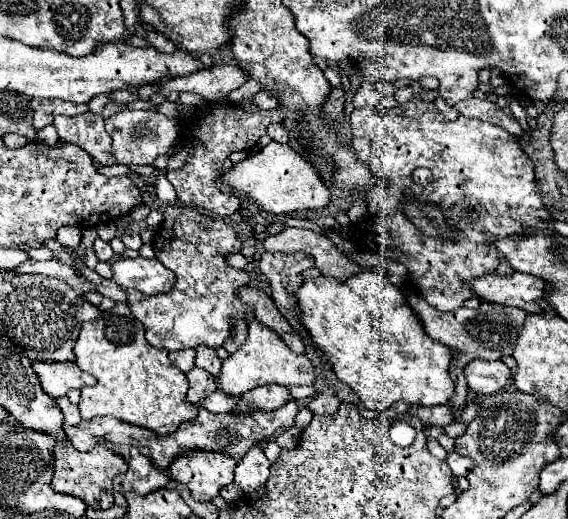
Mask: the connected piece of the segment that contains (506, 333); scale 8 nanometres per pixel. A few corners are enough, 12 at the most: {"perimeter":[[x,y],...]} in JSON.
{"perimeter":[[410,298],[430,338],[456,356],[456,420],[466,406],[462,368],[512,356],[528,312],[482,302],[438,312]]}

